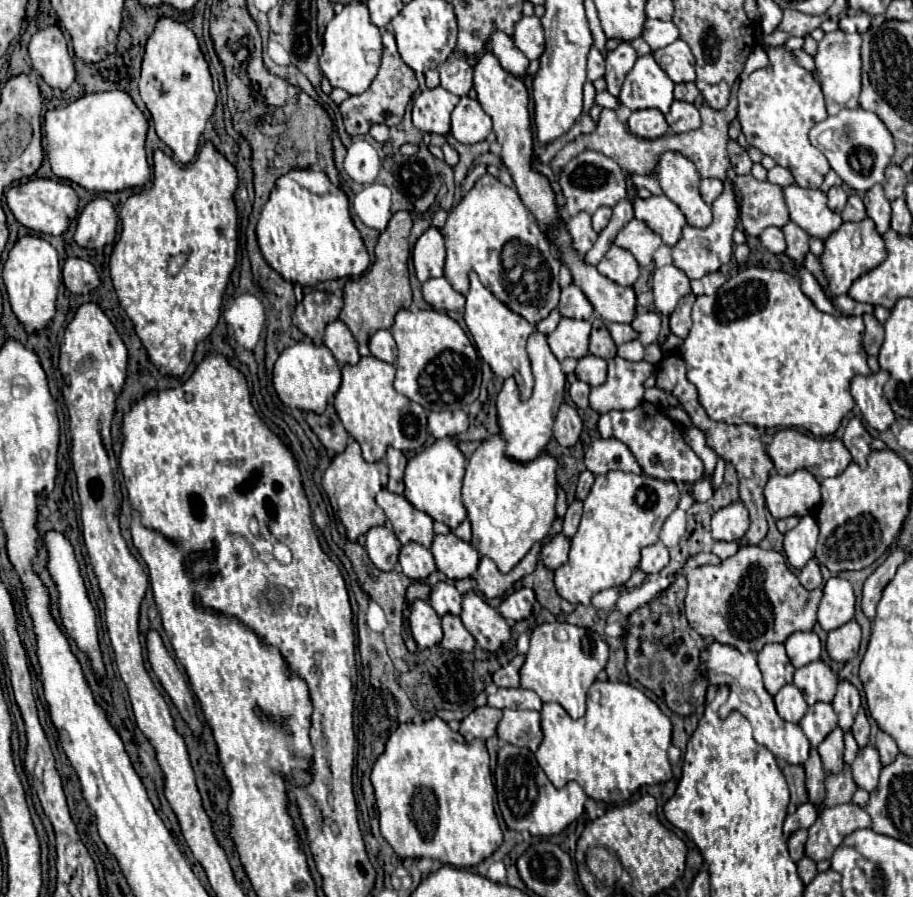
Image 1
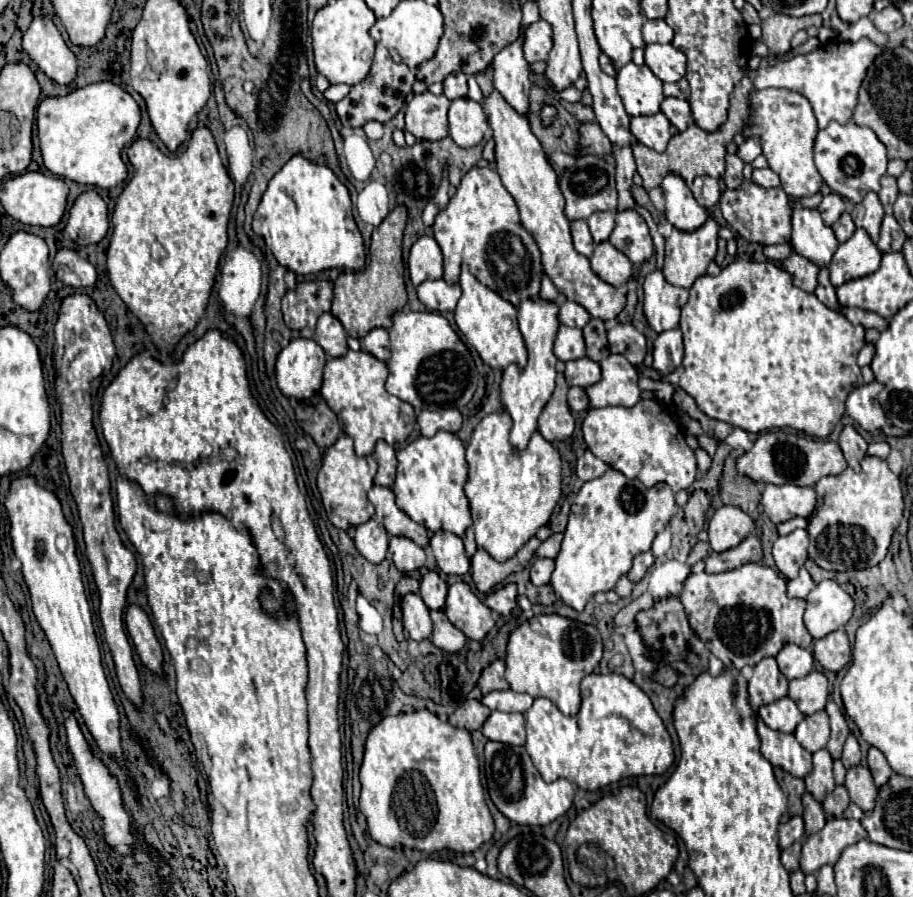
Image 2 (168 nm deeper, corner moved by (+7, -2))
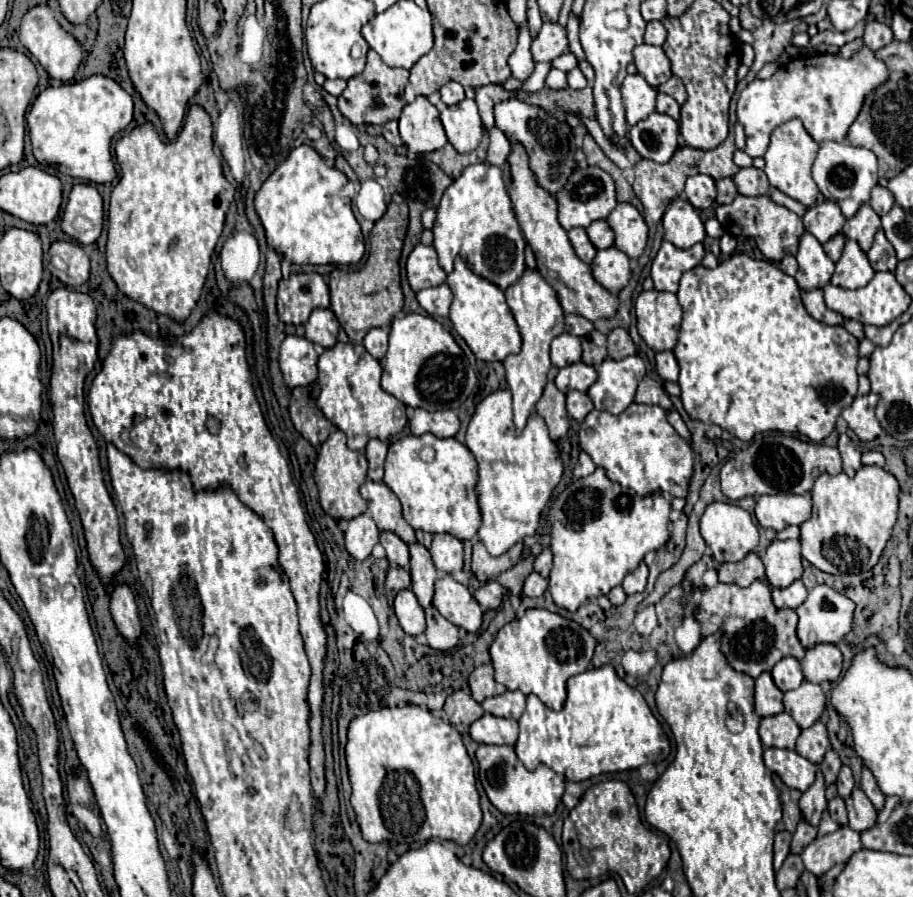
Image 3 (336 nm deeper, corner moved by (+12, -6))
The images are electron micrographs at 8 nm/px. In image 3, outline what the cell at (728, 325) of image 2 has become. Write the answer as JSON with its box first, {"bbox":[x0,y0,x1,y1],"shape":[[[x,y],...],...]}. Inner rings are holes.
{"bbox":[674,254,858,442],"shape":[[[734,254],[730,260],[718,264],[714,270],[696,266],[696,268],[684,272],[684,276],[680,280],[680,290],[676,292],[676,296],[684,310],[684,316],[682,316],[682,326],[680,326],[680,334],[678,334],[678,344],[674,348],[674,356],[680,366],[680,378],[678,378],[678,384],[682,388],[680,400],[684,404],[684,410],[690,414],[690,418],[700,420],[700,422],[710,420],[740,440],[750,440],[754,434],[768,432],[768,430],[802,434],[802,436],[810,438],[812,442],[822,442],[826,436],[832,434],[836,418],[854,400],[856,390],[858,390],[858,374],[856,374],[858,338],[852,336],[844,326],[830,326],[830,324],[818,322],[812,316],[808,316],[808,312],[800,300],[800,288],[792,276],[784,274],[778,266],[774,266],[766,260],[752,260],[746,254]]]}

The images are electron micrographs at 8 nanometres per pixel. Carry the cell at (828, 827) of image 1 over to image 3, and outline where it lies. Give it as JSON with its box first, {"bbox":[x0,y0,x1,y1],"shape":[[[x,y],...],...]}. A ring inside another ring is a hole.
{"bbox":[800,826,862,876],"shape":[[[840,826],[836,832],[812,840],[800,856],[806,872],[812,872],[814,876],[822,876],[834,864],[846,862],[860,848],[862,848],[860,834],[850,826]]]}

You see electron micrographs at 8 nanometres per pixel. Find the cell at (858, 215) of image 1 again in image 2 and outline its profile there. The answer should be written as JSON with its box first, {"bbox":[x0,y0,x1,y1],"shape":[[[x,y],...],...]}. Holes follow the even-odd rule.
{"bbox":[833,212,855,242],"shape":[[[845,212],[833,226],[833,232],[835,232],[835,238],[839,240],[839,242],[845,242],[845,240],[849,240],[849,236],[853,236],[853,232],[855,232],[855,224],[853,224],[853,220],[851,220],[851,216],[849,216],[849,212]]]}

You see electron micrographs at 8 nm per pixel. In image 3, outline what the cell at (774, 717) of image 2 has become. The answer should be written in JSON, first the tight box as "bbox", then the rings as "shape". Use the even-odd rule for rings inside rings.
{"bbox":[760,712,800,748],"shape":[[[786,712],[768,716],[760,720],[760,738],[764,746],[774,748],[794,748],[796,738],[800,736],[800,726]]]}

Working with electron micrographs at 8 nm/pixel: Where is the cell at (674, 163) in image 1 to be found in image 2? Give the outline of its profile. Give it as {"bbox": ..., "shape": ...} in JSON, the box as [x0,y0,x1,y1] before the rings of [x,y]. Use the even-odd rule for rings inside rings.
{"bbox":[661,174,707,232],"shape":[[[667,174],[661,188],[665,194],[665,216],[677,230],[693,232],[701,224],[705,224],[707,210],[695,202],[681,176]]]}

